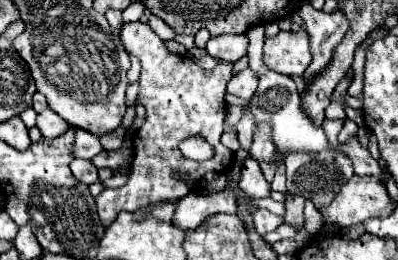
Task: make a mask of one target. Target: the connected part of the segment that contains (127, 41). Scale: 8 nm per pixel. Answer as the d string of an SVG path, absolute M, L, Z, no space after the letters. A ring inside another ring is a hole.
M127 23L121 29L121 43L129 55L141 61L137 101L145 107L147 115L133 141L135 155L127 183L119 189L103 189L97 197L97 213L105 227L115 221L119 211L137 211L157 203L177 203L181 197L195 191L189 181L197 183L209 171L227 171L233 163L233 151L219 141L223 133L225 85L233 77L233 63L223 61L215 69L203 69L189 57L171 53L159 35L145 23ZM185 137L203 137L215 149L215 155L207 161L185 159L179 151L179 143Z

